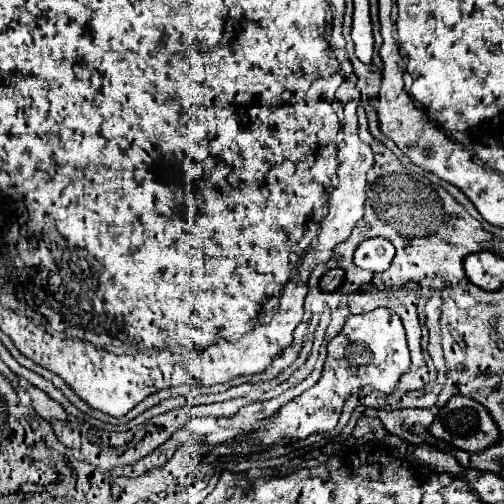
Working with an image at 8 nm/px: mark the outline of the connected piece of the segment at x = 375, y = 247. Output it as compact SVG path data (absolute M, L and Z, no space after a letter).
M369 238L363 240L355 254L353 254L353 262L355 266L369 270L369 272L385 272L391 266L391 260L395 256L395 246L387 240L387 238Z

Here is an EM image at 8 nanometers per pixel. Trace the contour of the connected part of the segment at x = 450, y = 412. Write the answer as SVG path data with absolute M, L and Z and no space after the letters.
M453 396L435 416L433 424L429 426L429 432L439 438L445 440L449 444L453 444L459 450L465 452L481 452L489 446L493 446L499 440L499 430L493 422L493 418L489 416L489 412L485 410L485 406L481 406L479 402L465 398L465 396Z

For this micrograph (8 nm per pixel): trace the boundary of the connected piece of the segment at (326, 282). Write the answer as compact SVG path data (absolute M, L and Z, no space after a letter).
M341 268L329 270L329 272L321 278L321 290L323 290L323 292L335 292L335 290L343 284L343 278L345 278L345 272L343 272Z

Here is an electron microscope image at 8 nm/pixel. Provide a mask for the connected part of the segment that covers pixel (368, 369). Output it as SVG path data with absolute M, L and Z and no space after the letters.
M375 308L373 312L367 314L349 316L341 334L335 336L327 346L327 360L321 380L311 390L303 392L299 398L285 404L277 416L263 420L259 430L251 434L253 440L251 444L243 442L233 448L219 446L209 456L205 456L205 460L213 462L225 454L253 454L271 444L287 444L287 442L303 440L315 432L329 432L337 426L345 396L349 392L363 386L371 386L379 392L389 394L397 386L401 374L407 372L409 364L411 362L405 340L405 328L395 312L389 314L387 308Z

